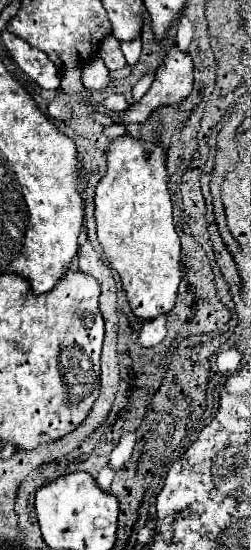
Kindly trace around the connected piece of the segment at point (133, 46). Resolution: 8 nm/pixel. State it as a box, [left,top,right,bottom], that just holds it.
[121,40,141,66]

